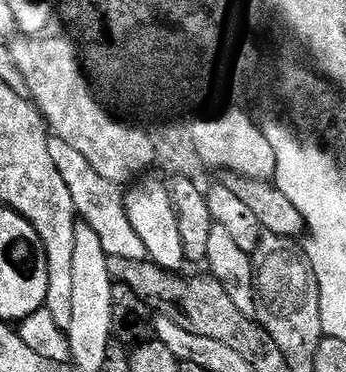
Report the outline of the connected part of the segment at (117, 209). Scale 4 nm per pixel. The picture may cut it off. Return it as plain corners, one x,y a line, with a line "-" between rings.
52,136
48,143
48,149
51,152
51,159
54,161
55,167
59,169
60,175
67,181
78,216
97,233
107,255
117,259
146,260
148,251
143,240
135,233
134,227
130,223
122,188
94,172
87,159
63,138

